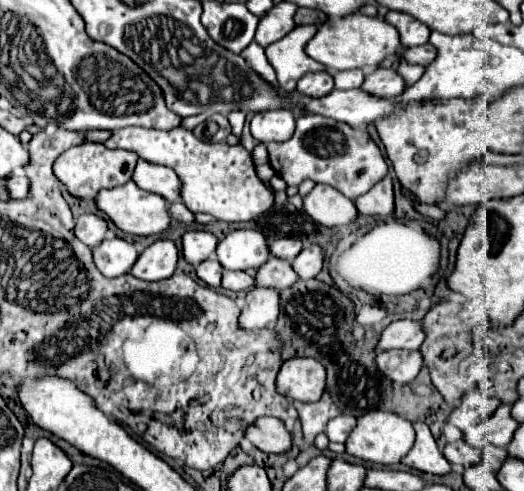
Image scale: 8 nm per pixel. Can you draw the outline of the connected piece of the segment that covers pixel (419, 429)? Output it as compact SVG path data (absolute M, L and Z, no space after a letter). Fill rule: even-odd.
M424 422L414 424L416 430L416 442L410 452L404 456L402 464L408 468L416 468L418 472L424 474L450 474L450 464L444 460L442 452L436 446L436 440L430 432L430 428Z

